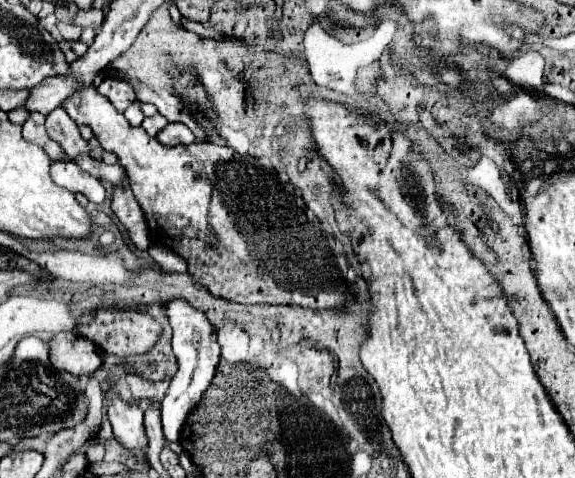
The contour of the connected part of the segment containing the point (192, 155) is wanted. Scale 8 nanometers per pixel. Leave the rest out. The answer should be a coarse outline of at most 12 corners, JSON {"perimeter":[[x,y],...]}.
{"perimeter":[[63,107],[129,173],[151,241],[247,305],[355,301],[335,239],[259,159]]}

